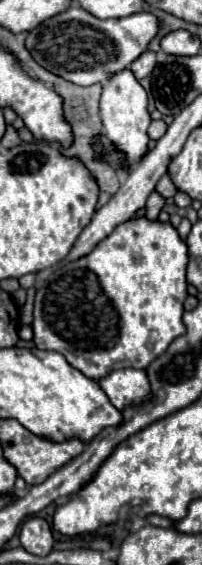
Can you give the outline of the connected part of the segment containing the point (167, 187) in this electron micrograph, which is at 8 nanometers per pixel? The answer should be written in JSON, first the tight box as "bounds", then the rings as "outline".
{"bounds":[156,173,176,199],"outline":[[[166,173],[160,181],[158,181],[158,185],[156,185],[156,191],[160,191],[160,195],[164,195],[166,199],[170,199],[170,197],[174,197],[176,195],[176,185],[172,183],[172,179],[170,179],[170,175]]]}

